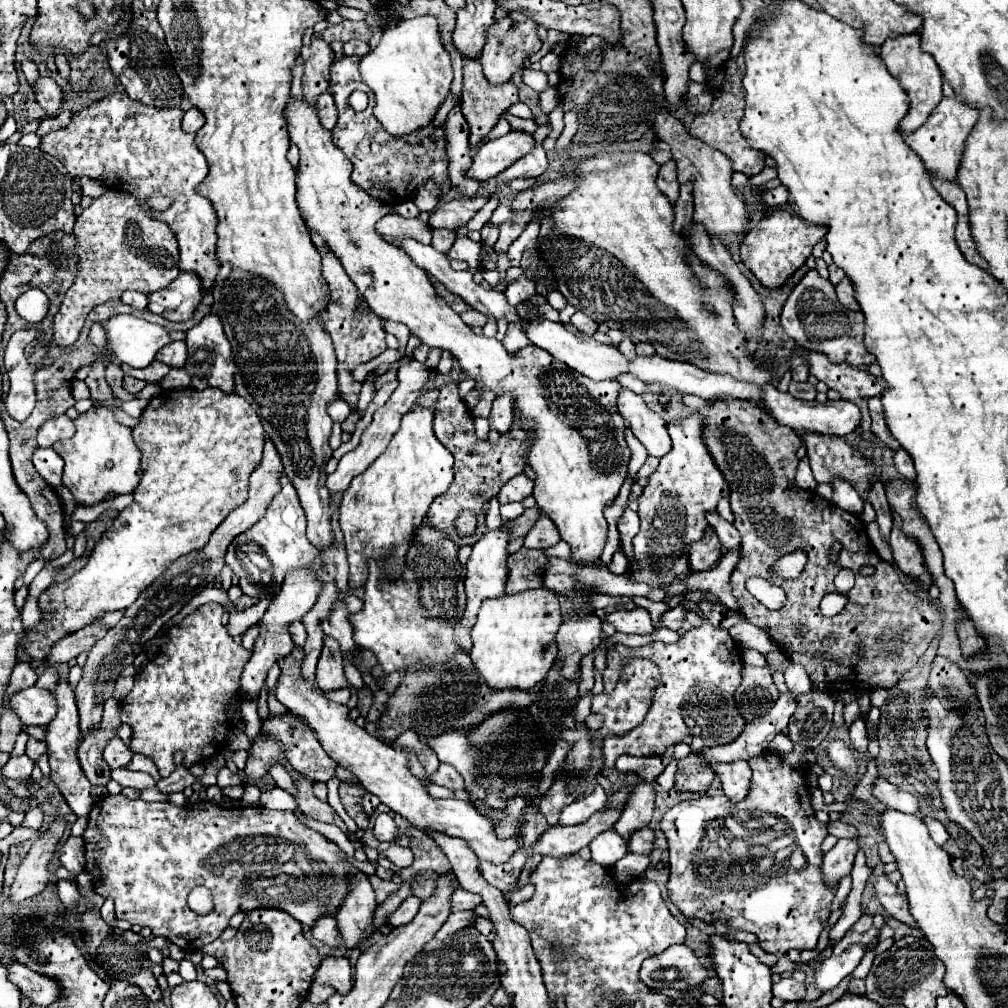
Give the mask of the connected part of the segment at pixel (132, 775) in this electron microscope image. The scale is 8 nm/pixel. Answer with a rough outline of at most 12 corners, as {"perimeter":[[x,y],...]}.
{"perimeter":[[127,768],[111,770],[111,778],[121,786],[137,790],[155,786],[145,772]]}

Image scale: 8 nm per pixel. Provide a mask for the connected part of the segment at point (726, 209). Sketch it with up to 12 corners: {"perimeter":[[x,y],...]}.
{"perimeter":[[667,108],[653,130],[691,178],[693,222],[725,248],[749,222],[731,162]]}

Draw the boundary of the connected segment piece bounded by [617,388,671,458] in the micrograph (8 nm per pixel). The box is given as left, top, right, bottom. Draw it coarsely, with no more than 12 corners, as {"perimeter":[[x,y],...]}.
{"perimeter":[[621,388],[617,408],[651,456],[671,450],[665,420]]}

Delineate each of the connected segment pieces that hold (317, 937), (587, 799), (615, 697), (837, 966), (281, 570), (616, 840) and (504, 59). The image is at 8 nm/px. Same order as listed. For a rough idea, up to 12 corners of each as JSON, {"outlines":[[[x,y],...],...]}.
{"outlines":[[[333,914],[319,916],[309,928],[313,942],[337,948],[343,936]],[[597,784],[593,794],[563,808],[561,826],[585,822],[599,812],[607,800]],[[631,660],[613,692],[593,696],[595,734],[623,736],[645,718],[657,666]],[[855,944],[815,968],[815,986],[823,994],[859,966],[865,946]],[[291,480],[225,560],[243,594],[279,592],[287,570],[313,564]],[[615,830],[595,836],[591,858],[613,866],[627,854],[627,842]],[[509,12],[481,52],[491,84],[511,80],[541,50],[539,24]]]}

